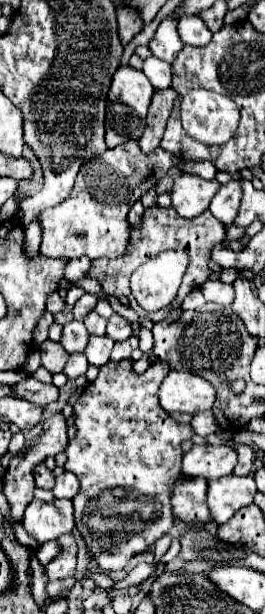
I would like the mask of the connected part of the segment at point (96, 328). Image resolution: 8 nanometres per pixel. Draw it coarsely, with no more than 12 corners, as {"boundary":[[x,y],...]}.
{"boundary":[[95,311],[85,317],[85,327],[91,335],[105,335],[107,319]]}

